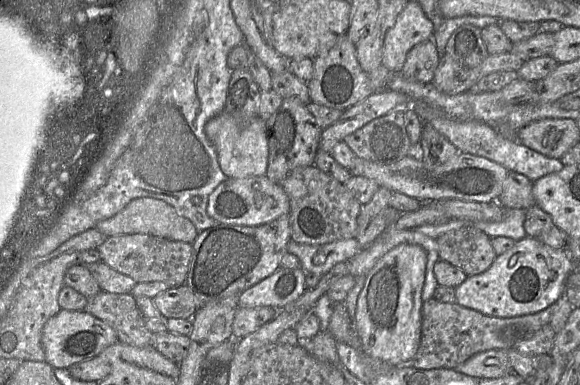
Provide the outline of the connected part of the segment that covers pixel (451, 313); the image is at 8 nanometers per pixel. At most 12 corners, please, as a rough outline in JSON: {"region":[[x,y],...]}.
{"region":[[423,302],[417,369],[455,369],[509,350],[548,324],[554,304],[500,318]]}

